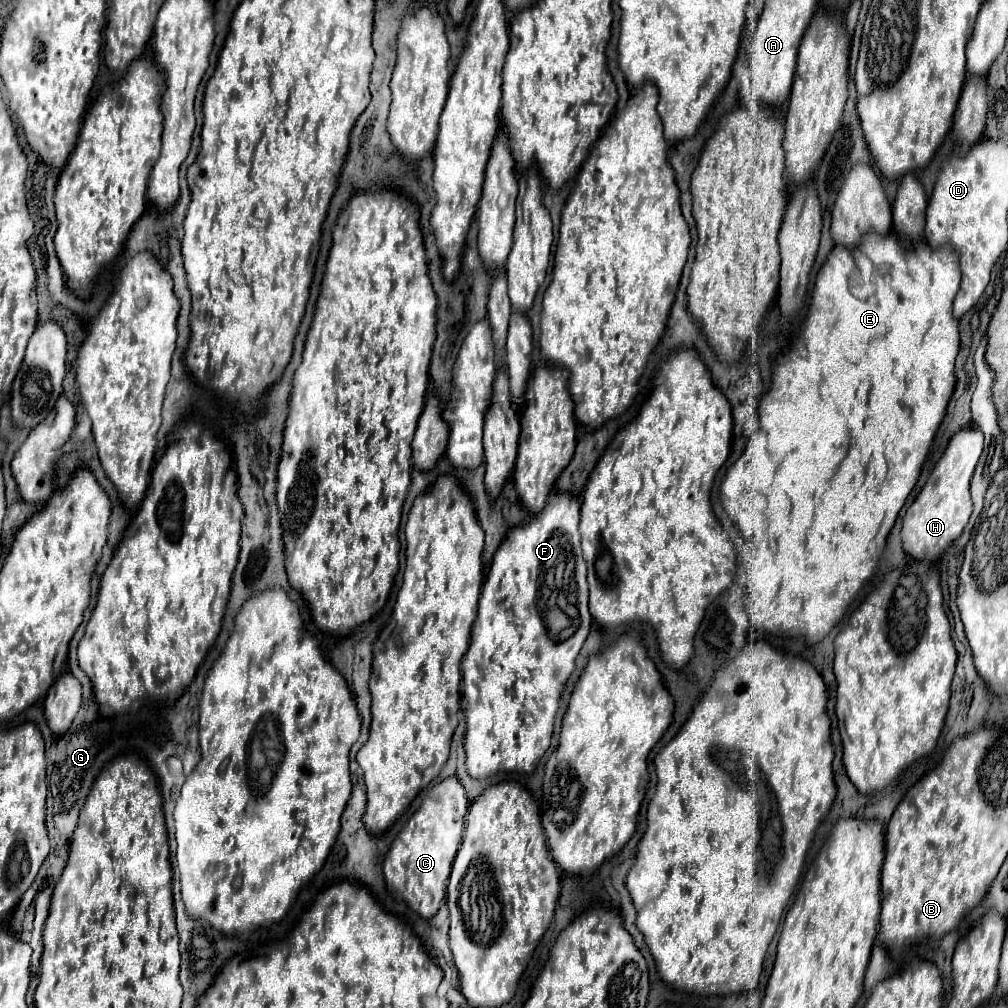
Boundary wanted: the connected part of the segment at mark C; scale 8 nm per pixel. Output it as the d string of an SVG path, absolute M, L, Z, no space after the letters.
M457 777L443 779L439 785L427 791L421 807L399 831L383 861L385 881L393 897L407 901L407 905L423 919L433 917L445 899L451 865L461 845L467 807L469 799Z

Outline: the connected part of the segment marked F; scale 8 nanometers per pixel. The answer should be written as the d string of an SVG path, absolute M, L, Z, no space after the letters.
M553 491L547 497L547 503L543 507L541 513L533 515L525 525L521 527L513 527L507 531L503 543L499 545L499 549L493 555L485 585L481 589L481 599L479 599L479 611L477 611L477 619L473 623L471 629L471 645L467 649L467 653L461 659L461 691L463 691L463 705L465 705L465 715L467 715L467 729L465 729L465 753L467 753L467 773L475 779L485 779L489 775L495 775L499 771L521 771L521 773L531 773L539 759L543 757L543 753L549 749L549 739L553 733L553 723L555 723L555 715L559 709L559 697L561 691L575 667L575 657L581 649L581 645L585 643L589 629L591 629L591 613L587 609L587 567L585 567L585 559L581 555L581 541L579 541L579 509L581 503L571 495L571 493L561 493L561 491Z

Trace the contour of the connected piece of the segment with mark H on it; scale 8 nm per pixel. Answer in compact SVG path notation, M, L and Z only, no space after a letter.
M973 425L959 429L951 437L943 457L939 459L927 483L923 485L921 493L917 495L917 499L903 517L901 537L903 537L903 547L911 559L933 563L961 535L973 511L973 503L969 497L969 481L981 451L983 451L983 435Z

